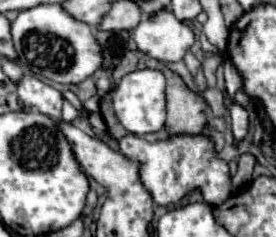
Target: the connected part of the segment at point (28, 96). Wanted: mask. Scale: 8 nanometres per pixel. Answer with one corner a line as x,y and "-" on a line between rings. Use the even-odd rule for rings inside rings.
24,75
18,83
18,97
26,109
36,109
52,119
62,117
62,93
32,75

